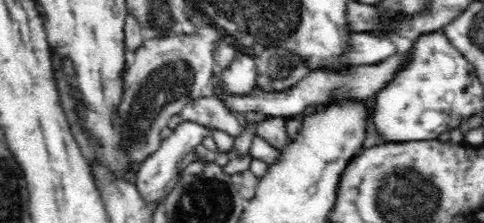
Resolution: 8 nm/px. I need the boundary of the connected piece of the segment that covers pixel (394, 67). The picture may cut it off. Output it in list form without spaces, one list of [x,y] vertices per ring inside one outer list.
[[[396,52],[390,58],[382,60],[382,62],[374,64],[374,66],[356,66],[356,68],[324,68],[316,69],[316,72],[308,72],[308,76],[289,88],[280,92],[266,92],[255,87],[252,92],[246,96],[227,96],[226,103],[232,112],[252,112],[252,110],[260,110],[266,117],[282,116],[288,118],[294,114],[303,113],[308,106],[312,104],[322,104],[330,99],[352,99],[360,98],[368,100],[370,96],[376,96],[380,92],[380,88],[386,88],[386,84],[390,84],[390,80],[394,80],[394,76],[406,64],[408,52]]]

